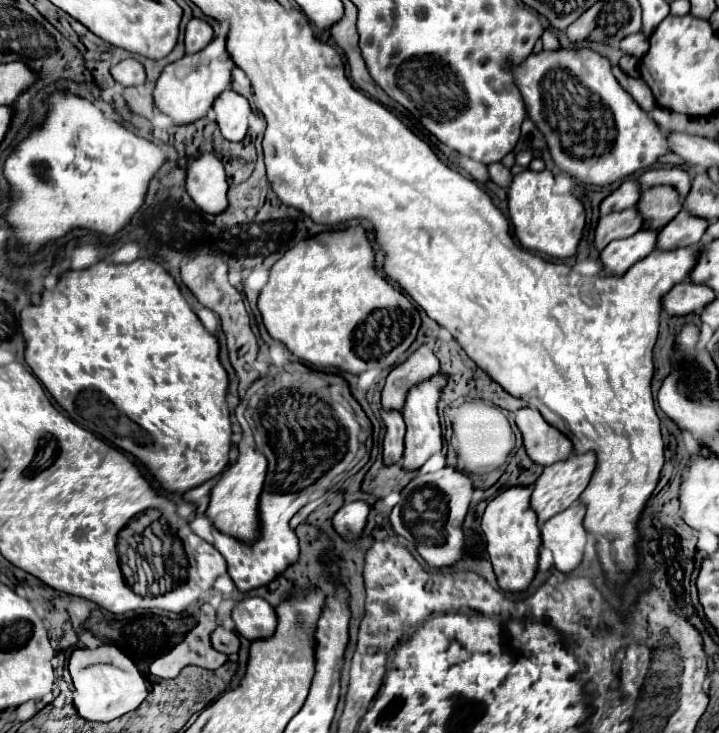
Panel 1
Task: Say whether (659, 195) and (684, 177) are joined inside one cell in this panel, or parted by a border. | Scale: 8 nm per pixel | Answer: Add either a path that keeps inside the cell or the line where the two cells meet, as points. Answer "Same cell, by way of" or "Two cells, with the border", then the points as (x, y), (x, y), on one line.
Two cells, with the border (643, 188), (651, 188), (654, 186), (661, 185), (674, 186), (675, 189), (678, 189), (678, 192), (680, 193), (680, 196), (683, 199)

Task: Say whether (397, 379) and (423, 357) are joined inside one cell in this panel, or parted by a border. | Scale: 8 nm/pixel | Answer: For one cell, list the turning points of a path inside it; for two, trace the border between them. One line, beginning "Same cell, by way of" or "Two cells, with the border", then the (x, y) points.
Same cell, by way of (408, 367)

